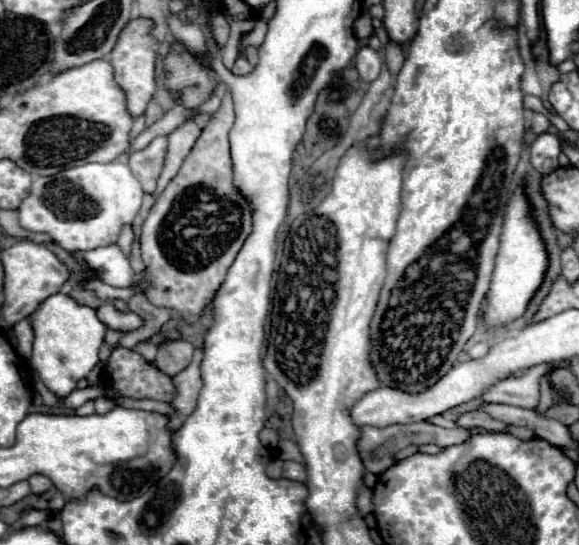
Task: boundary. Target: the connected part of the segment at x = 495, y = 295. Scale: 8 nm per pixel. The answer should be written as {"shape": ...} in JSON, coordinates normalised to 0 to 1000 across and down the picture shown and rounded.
{"shape":[[[895,349],[874,385],[874,400],[864,429],[864,459],[857,470],[857,488],[853,488],[853,503],[843,532],[843,561],[839,561],[836,583],[846,602],[870,598],[905,576],[908,558],[915,554],[915,547],[922,543],[922,536],[940,514],[943,484],[946,484],[946,473],[943,473],[933,422],[915,393],[908,360],[902,356],[902,349]]]}

